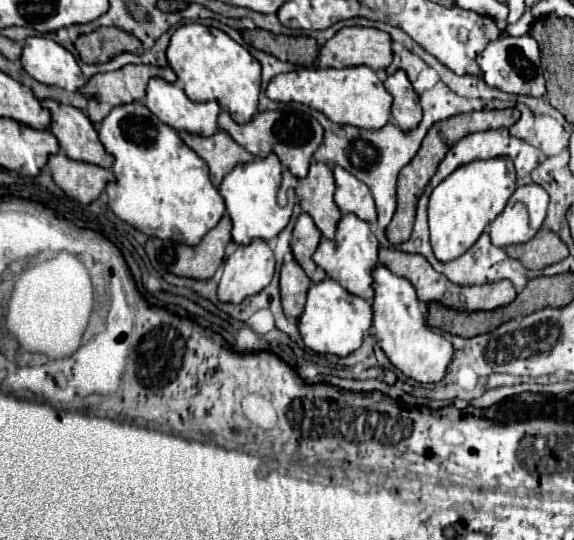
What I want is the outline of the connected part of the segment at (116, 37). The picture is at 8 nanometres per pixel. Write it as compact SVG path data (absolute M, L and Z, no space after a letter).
M99 27L89 35L81 35L75 41L75 49L83 63L107 63L123 51L141 55L143 43L129 31L117 27Z

